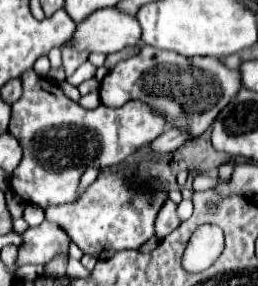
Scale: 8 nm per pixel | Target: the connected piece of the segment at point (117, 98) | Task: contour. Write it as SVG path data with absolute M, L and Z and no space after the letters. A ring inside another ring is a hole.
M142 46L138 56L118 62L116 68L104 76L104 80L100 84L100 100L104 106L112 106L112 108L124 106L130 100L140 100L146 106L150 106L154 112L158 112L160 116L166 116L166 122L170 126L188 132L190 140L196 140L196 138L200 138L200 134L204 134L212 126L218 112L236 96L238 90L240 90L238 70L226 68L218 58L208 58L208 56L184 58L184 56L170 52L170 50L156 50L156 48ZM204 74L208 76L208 90L200 90L200 84L206 84L204 80L200 82L200 76L204 76Z

